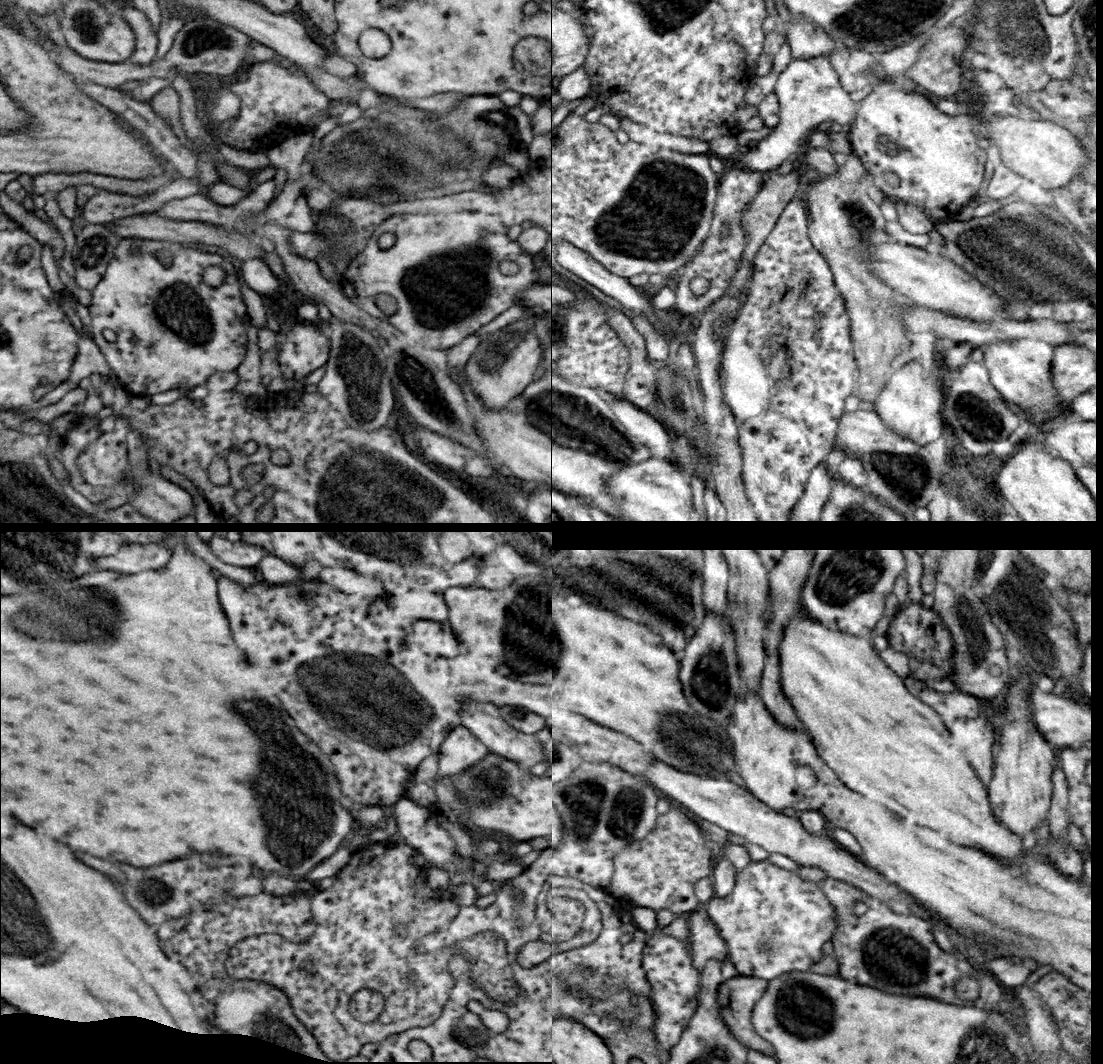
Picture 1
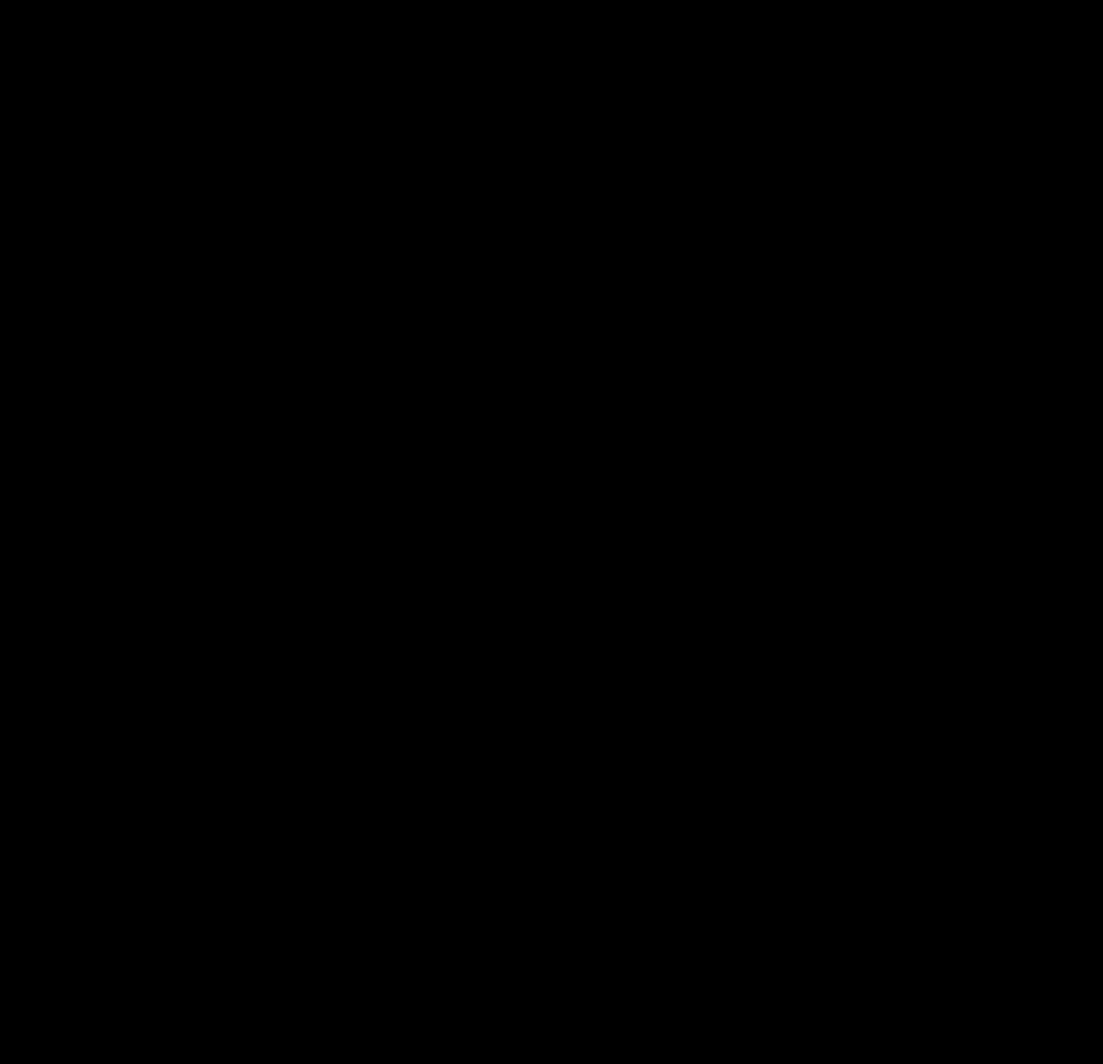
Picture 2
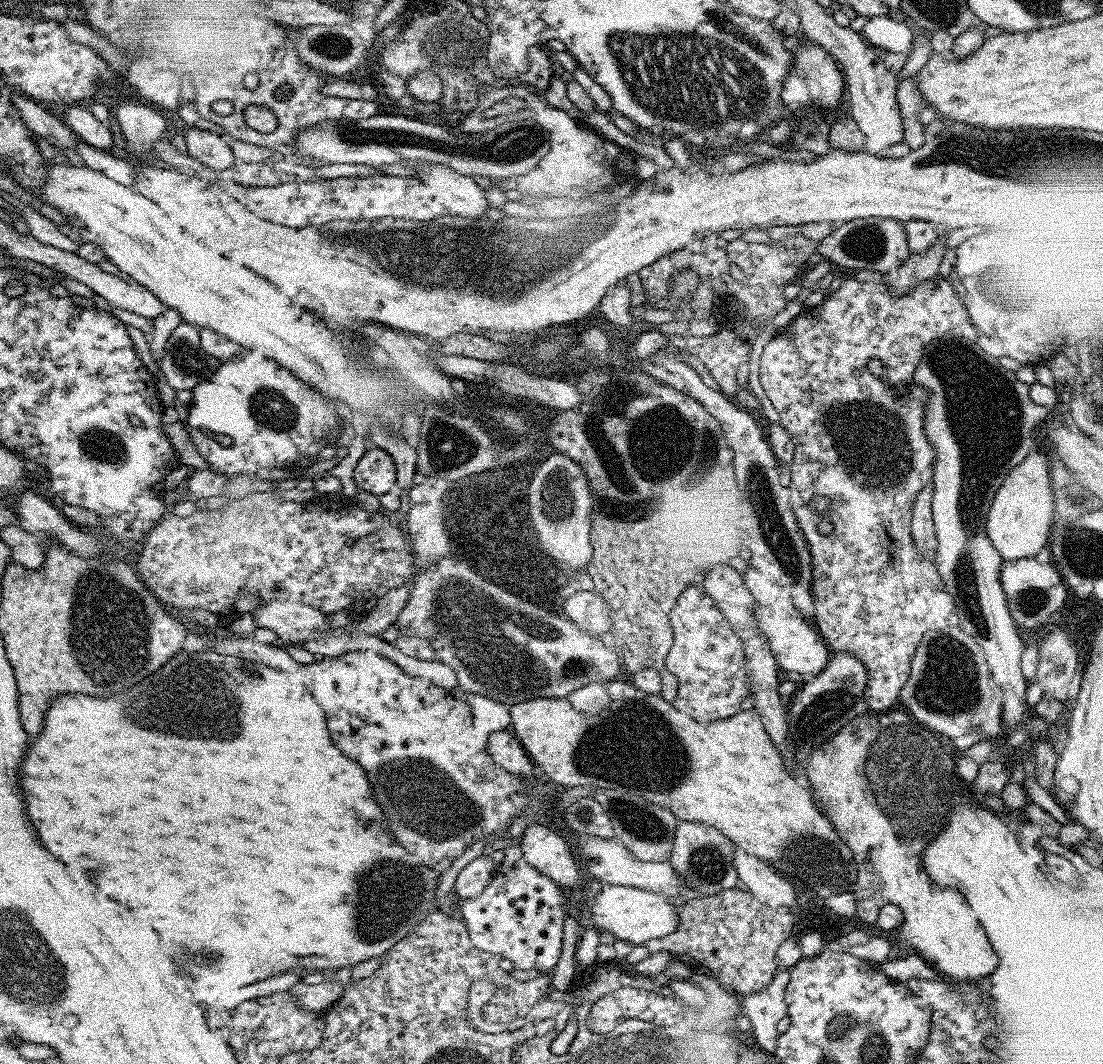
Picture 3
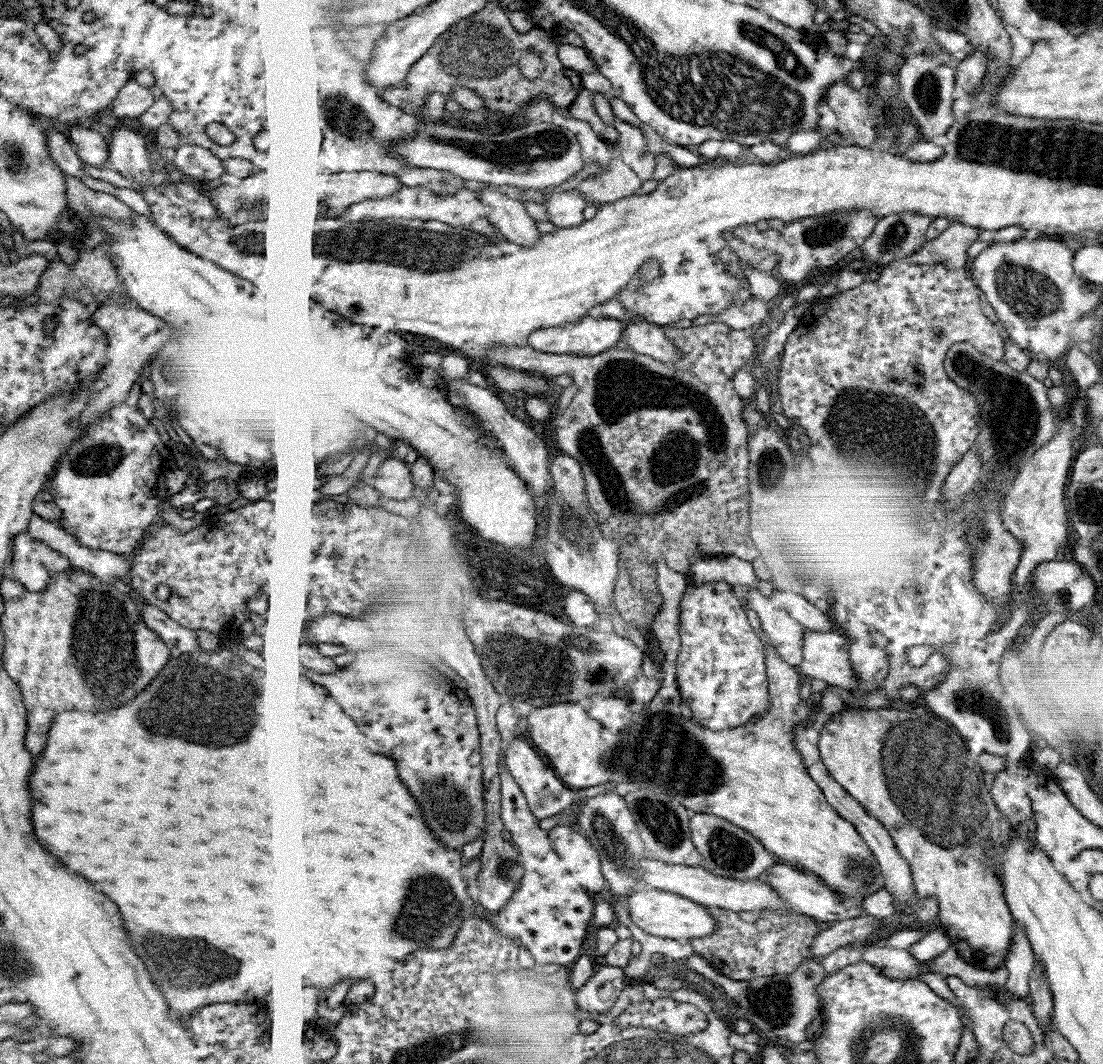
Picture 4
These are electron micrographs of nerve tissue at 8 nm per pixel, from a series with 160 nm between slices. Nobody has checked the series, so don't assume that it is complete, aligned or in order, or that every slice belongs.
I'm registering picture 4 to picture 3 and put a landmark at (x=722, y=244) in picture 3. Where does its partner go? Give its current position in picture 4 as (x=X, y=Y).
(x=738, y=244)

